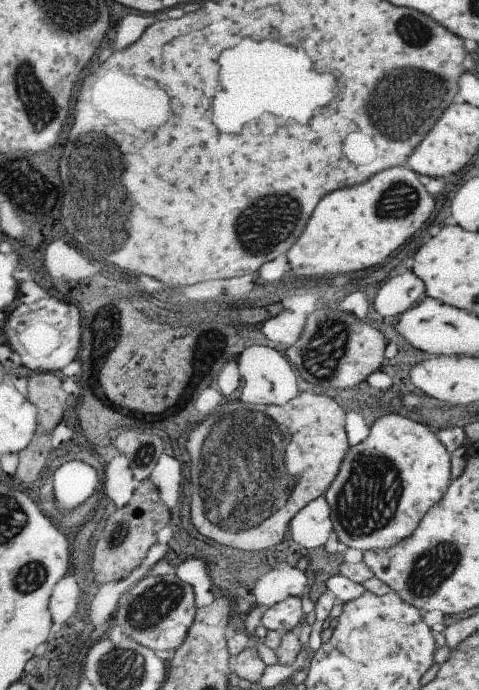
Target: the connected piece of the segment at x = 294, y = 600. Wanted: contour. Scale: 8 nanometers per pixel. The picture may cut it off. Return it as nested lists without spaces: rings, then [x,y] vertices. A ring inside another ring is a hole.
[[[289,596],[268,608],[262,615],[261,624],[267,629],[276,630],[282,636],[297,631],[299,622],[303,619],[305,616],[300,596]]]

